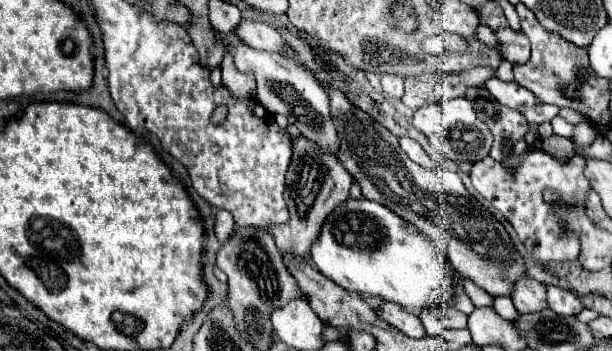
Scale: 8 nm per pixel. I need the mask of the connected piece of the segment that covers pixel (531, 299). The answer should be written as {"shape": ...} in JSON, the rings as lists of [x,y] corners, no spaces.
{"shape":[[[522,276],[520,280],[514,282],[510,296],[512,302],[516,306],[518,312],[536,312],[536,310],[544,310],[546,308],[546,290],[544,284],[540,284],[538,280],[526,278]]]}

